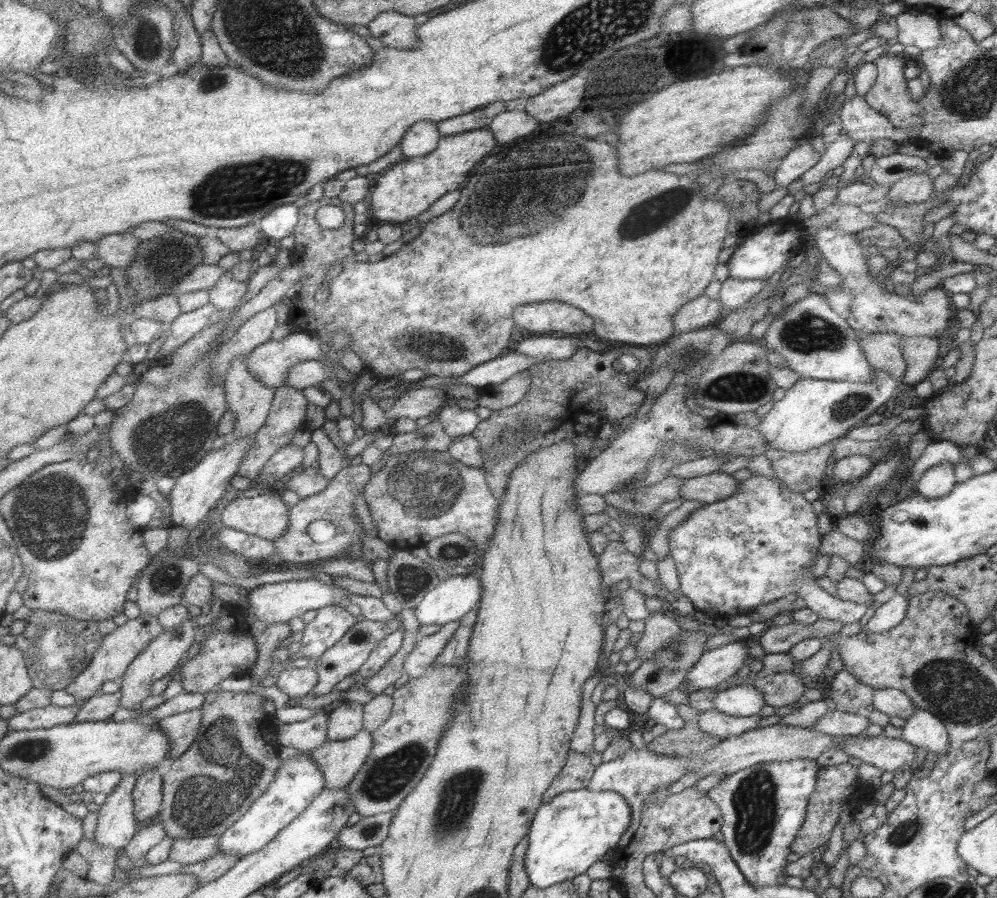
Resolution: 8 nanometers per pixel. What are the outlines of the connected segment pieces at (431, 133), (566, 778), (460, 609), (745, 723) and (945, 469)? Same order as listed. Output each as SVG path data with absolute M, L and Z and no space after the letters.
M421 120L405 131L398 145L401 147L403 156L410 159L429 154L437 146L440 137L435 123Z
M569 750L566 756L566 763L543 793L542 802L550 801L551 797L567 790L585 788L594 771L594 766L589 763L589 760L588 754Z
M471 575L444 577L414 608L417 622L444 625L460 620L479 604L481 590L480 580Z
M709 710L699 713L696 720L700 731L710 734L712 737L719 737L719 740L739 736L746 730L756 729L759 726L761 717L758 715L729 716L717 710Z
M939 462L927 468L914 485L916 494L923 498L941 498L949 494L956 484L953 466L951 462Z

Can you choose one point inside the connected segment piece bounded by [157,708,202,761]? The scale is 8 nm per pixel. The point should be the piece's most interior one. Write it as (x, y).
(181, 728)

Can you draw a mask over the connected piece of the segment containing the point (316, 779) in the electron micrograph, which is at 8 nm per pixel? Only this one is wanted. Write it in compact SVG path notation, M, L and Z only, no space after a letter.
M309 751L300 752L299 757L282 761L265 792L249 805L247 812L242 814L229 828L220 835L216 853L236 854L243 858L263 848L284 826L307 808L307 805L324 789L323 777L312 761Z

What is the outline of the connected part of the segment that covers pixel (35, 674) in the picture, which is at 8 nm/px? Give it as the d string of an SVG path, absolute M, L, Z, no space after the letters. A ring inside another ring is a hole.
M41 610L31 611L31 615L27 619L27 624L23 632L16 638L14 645L22 652L25 666L27 667L29 676L33 681L32 686L37 688L49 688L54 690L63 690L67 686L67 677L69 674L75 678L91 660L93 653L101 646L103 637L97 631L97 623L91 620L75 620L67 615L45 612ZM51 640L57 640L72 651L72 659L65 664L63 668L57 671L48 670L43 662L41 662L40 653ZM65 678L65 684L56 684Z

